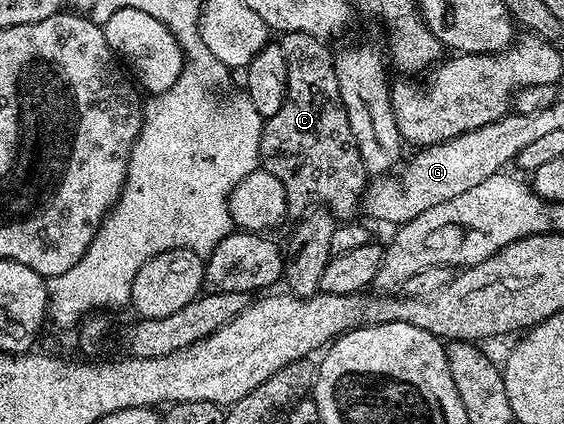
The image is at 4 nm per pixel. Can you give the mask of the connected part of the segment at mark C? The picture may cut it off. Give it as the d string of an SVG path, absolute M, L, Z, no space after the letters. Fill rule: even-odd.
M288 32L281 43L287 63L285 102L281 102L277 114L266 117L259 163L281 183L291 184L291 168L299 168L299 160L315 160L319 168L327 168L327 160L331 160L335 152L343 152L343 148L351 152L351 148L357 148L357 142L353 130L349 130L349 118L341 102L332 49L327 49L324 41L305 32Z

